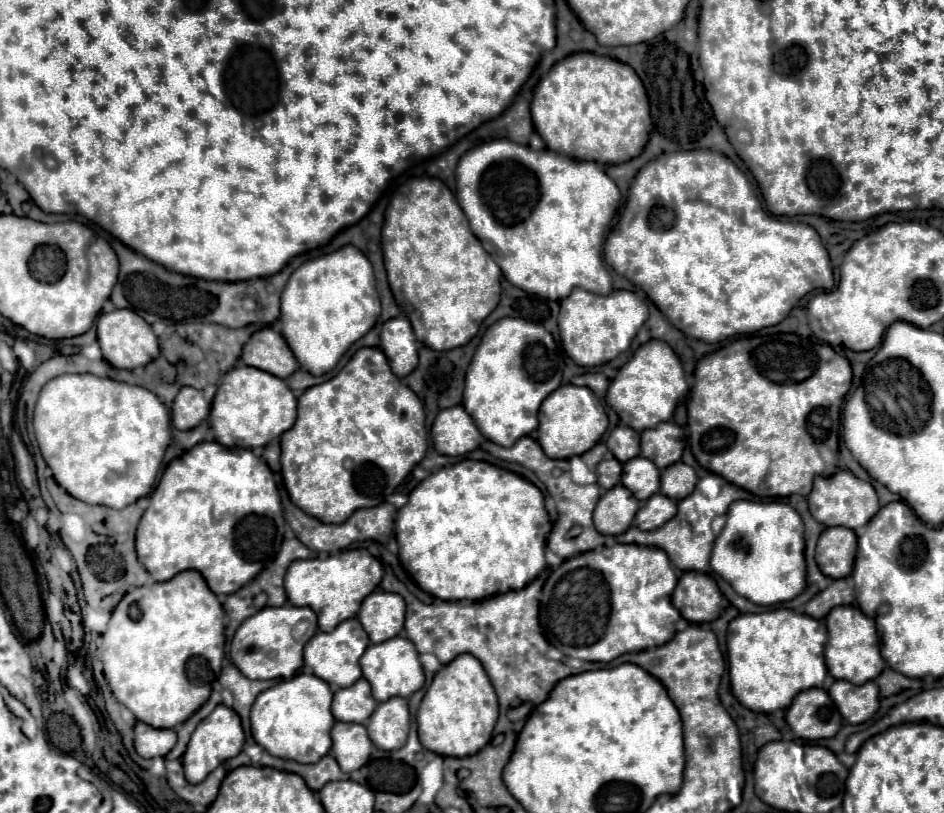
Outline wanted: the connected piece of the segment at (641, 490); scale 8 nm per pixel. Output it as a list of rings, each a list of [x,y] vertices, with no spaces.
[[[636,456],[634,460],[628,460],[622,470],[622,484],[634,492],[638,500],[648,500],[652,494],[658,492],[660,484],[660,470],[652,460],[646,460],[644,456]]]

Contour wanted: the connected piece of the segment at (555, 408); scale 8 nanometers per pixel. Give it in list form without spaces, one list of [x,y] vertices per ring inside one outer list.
[[[564,384],[556,388],[544,402],[538,414],[540,426],[538,426],[538,442],[542,444],[542,450],[550,458],[572,458],[588,452],[594,444],[600,442],[602,434],[608,428],[608,416],[604,412],[604,406],[594,396],[590,388]]]

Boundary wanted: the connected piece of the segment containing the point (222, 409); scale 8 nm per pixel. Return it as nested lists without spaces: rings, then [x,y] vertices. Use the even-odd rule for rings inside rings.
[[[236,366],[220,382],[212,402],[210,426],[216,442],[226,448],[256,448],[266,446],[272,438],[290,430],[296,420],[296,396],[288,384],[264,370],[252,366]]]

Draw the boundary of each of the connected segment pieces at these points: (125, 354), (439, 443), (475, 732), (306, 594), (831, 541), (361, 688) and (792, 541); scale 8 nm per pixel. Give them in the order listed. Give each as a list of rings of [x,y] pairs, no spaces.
[[[112,310],[108,314],[100,314],[100,318],[98,318],[98,342],[100,342],[104,358],[114,368],[134,370],[138,366],[146,366],[148,362],[152,362],[160,356],[158,338],[152,332],[152,326],[132,310]]]
[[[452,406],[436,416],[430,430],[434,448],[446,456],[462,456],[476,450],[482,442],[472,416],[462,406]]]
[[[462,654],[446,664],[426,690],[416,720],[420,742],[430,752],[462,758],[484,748],[498,720],[498,700],[482,664],[470,654]]]
[[[350,548],[326,558],[294,560],[286,572],[284,588],[290,604],[314,608],[318,616],[318,628],[322,632],[332,632],[340,622],[358,614],[362,600],[378,588],[382,576],[384,568],[378,558],[374,558],[366,548]]]
[[[834,526],[820,534],[816,546],[816,562],[822,574],[830,578],[846,578],[852,572],[856,556],[856,534],[850,528]]]
[[[360,678],[350,688],[340,688],[334,692],[332,712],[334,712],[336,720],[362,724],[364,720],[370,718],[374,708],[376,708],[376,700],[370,692],[368,680],[364,680],[364,678]]]
[[[736,500],[726,514],[726,526],[714,540],[710,566],[740,596],[768,606],[796,598],[804,590],[804,524],[800,514],[786,502]]]

